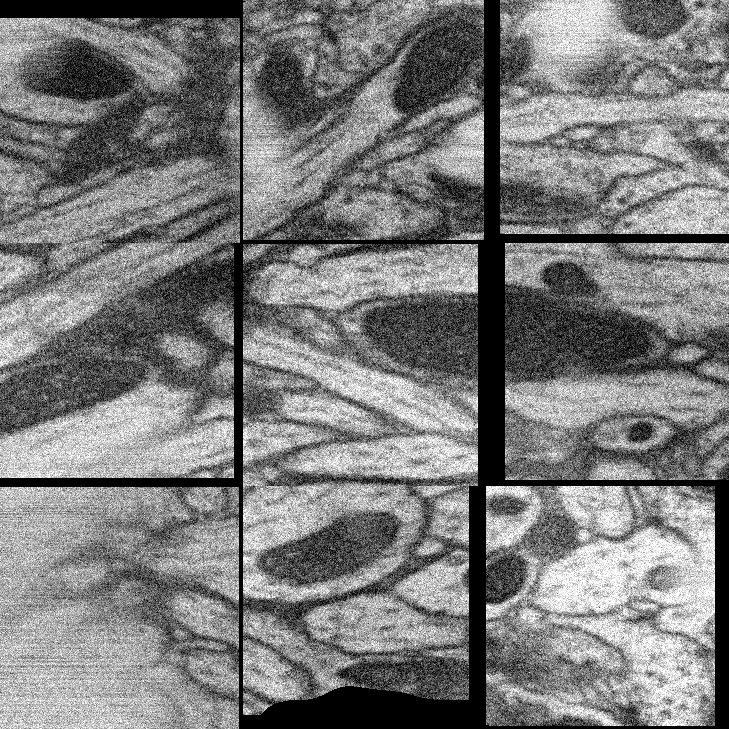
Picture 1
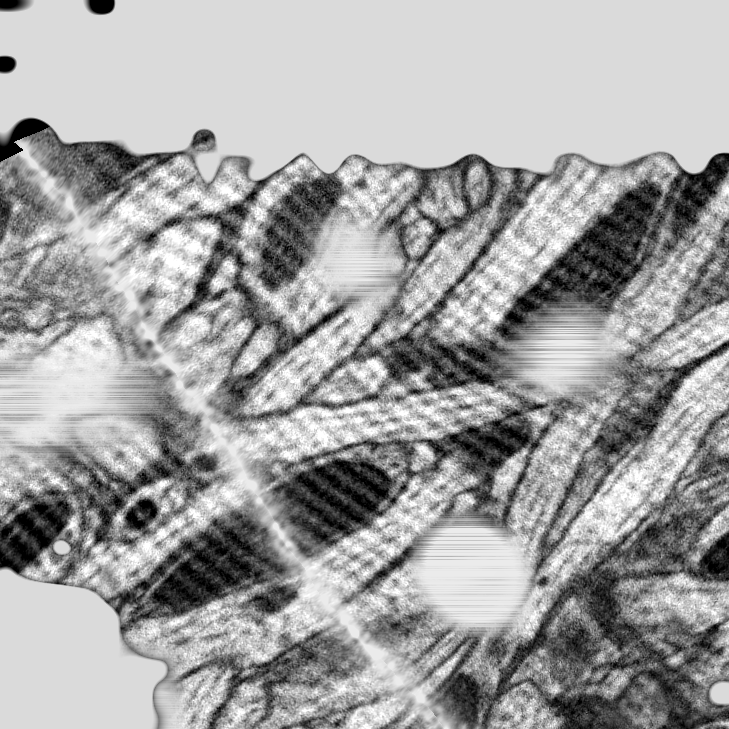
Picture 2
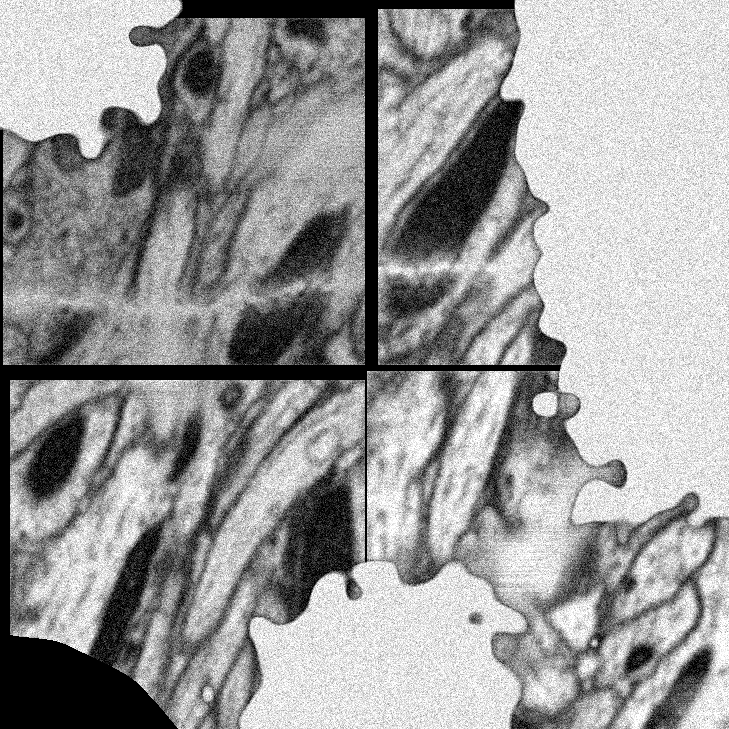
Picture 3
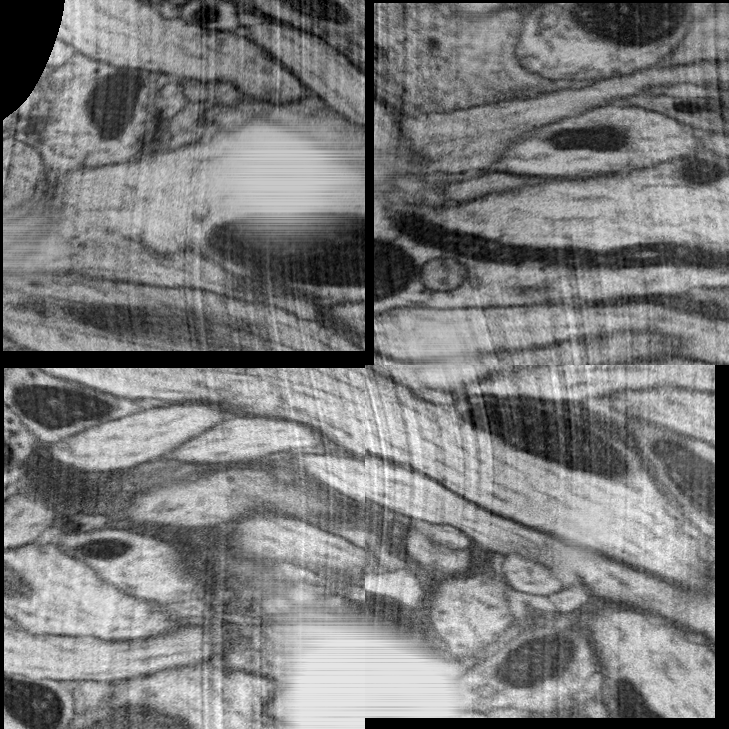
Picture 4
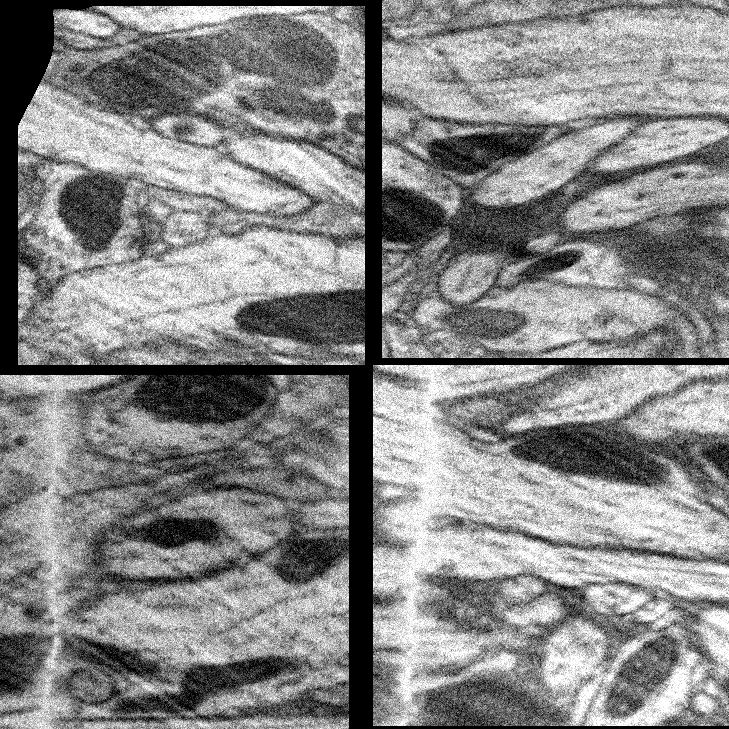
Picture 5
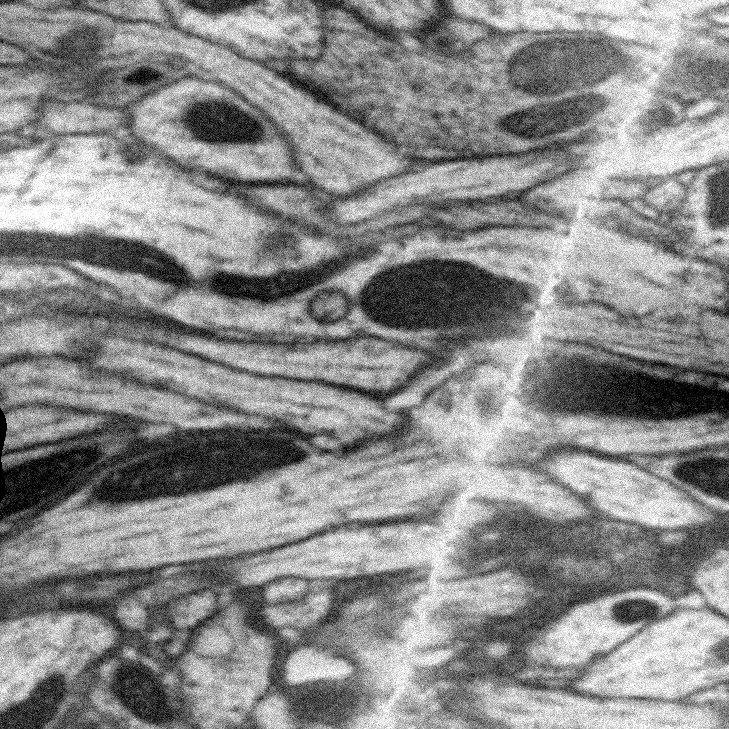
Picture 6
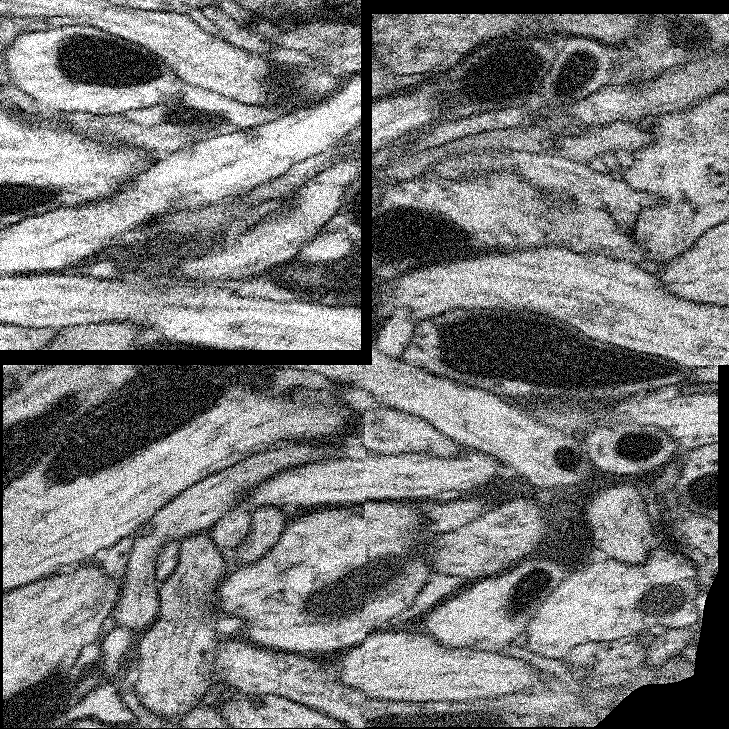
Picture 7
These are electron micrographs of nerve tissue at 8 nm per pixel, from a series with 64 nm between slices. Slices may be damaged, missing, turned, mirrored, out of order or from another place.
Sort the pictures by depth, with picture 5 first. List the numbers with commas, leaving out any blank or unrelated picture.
5, 4, 6, 3, 7, 2, 1

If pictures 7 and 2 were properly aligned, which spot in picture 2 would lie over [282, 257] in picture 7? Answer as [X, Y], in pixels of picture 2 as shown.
[541, 448]

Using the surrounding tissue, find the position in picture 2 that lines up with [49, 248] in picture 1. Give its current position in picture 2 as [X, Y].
[671, 375]

